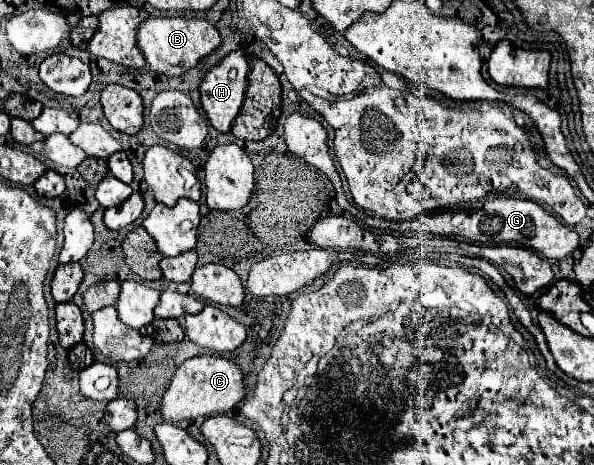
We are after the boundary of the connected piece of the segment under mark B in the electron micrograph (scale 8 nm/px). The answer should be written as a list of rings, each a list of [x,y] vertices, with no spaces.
[[[149,17],[137,29],[137,45],[147,61],[147,67],[155,73],[181,75],[187,69],[195,67],[201,57],[209,55],[221,43],[219,31],[205,19],[187,19],[187,17]]]

